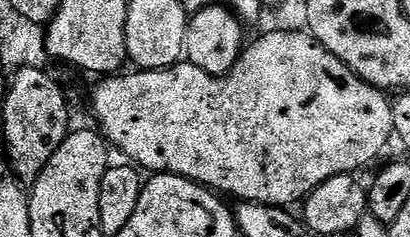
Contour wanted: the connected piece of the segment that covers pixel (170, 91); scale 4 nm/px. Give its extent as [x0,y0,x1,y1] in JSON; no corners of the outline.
[92,29,393,208]

